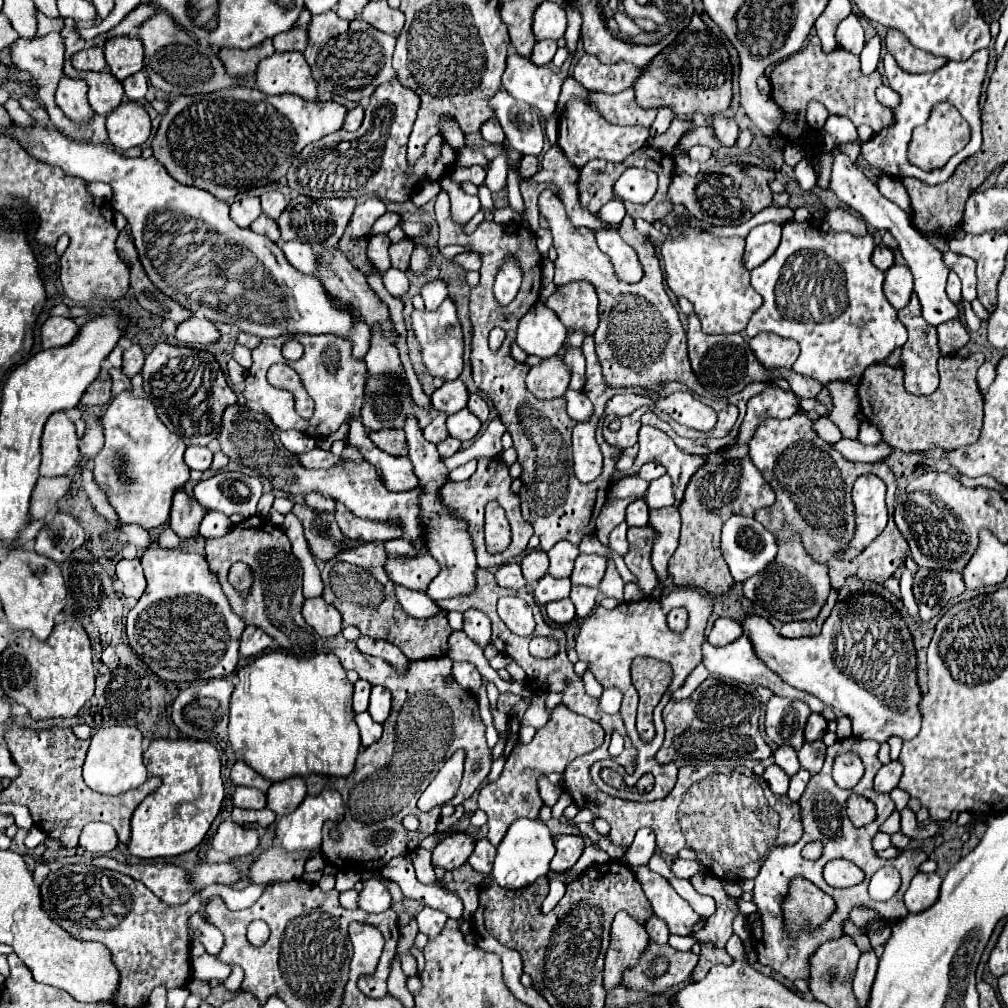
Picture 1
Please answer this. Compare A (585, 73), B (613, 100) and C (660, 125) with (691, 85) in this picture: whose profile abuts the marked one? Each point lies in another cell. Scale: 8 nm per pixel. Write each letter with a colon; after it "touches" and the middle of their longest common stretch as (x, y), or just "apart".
A: touches (637, 77)
B: touches (638, 103)
C: touches (670, 107)

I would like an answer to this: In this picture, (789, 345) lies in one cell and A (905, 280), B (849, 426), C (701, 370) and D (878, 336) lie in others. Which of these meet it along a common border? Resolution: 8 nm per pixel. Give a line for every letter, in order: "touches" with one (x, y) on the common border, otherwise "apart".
A: apart
B: apart
C: touches (760, 361)
D: touches (784, 337)

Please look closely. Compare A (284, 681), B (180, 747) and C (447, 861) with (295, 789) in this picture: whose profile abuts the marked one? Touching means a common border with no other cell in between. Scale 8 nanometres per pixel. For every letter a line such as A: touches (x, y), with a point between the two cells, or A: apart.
A: touches (289, 777)
B: apart
C: apart

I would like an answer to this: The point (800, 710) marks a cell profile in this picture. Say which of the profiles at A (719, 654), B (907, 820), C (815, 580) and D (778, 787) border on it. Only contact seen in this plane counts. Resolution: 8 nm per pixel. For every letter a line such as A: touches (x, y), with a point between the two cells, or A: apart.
A: touches (795, 698)
B: apart
C: apart
D: apart

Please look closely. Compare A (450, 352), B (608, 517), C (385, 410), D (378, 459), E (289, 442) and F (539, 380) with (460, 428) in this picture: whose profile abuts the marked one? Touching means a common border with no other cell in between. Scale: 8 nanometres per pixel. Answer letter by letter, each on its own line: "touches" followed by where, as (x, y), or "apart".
A: apart
B: apart
C: apart
D: apart
E: apart
F: apart

